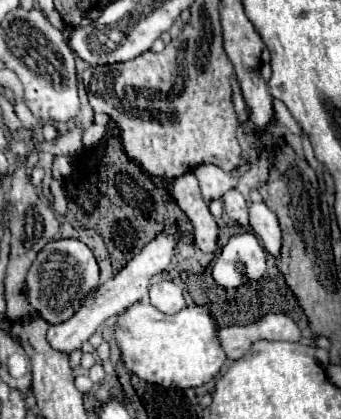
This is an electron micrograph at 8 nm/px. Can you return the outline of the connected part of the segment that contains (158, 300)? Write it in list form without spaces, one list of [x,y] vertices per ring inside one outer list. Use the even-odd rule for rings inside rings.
[[[159,280],[149,288],[151,294],[151,304],[165,312],[165,314],[175,314],[177,310],[185,308],[185,298],[183,292],[177,284],[173,284],[171,280]]]

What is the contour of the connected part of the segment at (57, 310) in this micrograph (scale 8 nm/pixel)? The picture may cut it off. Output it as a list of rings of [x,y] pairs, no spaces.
[[[75,238],[51,240],[33,260],[27,272],[27,302],[31,310],[47,324],[67,322],[89,296],[91,290],[99,286],[99,266],[87,244]]]

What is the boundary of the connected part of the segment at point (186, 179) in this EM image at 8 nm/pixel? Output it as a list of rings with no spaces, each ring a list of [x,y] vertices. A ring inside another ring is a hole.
[[[193,172],[183,174],[173,184],[173,198],[179,208],[187,214],[195,228],[195,244],[201,252],[217,250],[217,222],[209,212],[207,202],[201,198],[201,190],[197,186],[197,178]]]

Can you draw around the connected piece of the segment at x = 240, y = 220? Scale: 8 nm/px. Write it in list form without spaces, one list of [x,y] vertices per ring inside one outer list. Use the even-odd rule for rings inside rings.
[[[229,190],[229,194],[223,196],[223,204],[225,204],[225,214],[237,222],[239,226],[247,226],[249,224],[249,212],[247,212],[247,202],[243,198],[243,194],[239,190]]]

